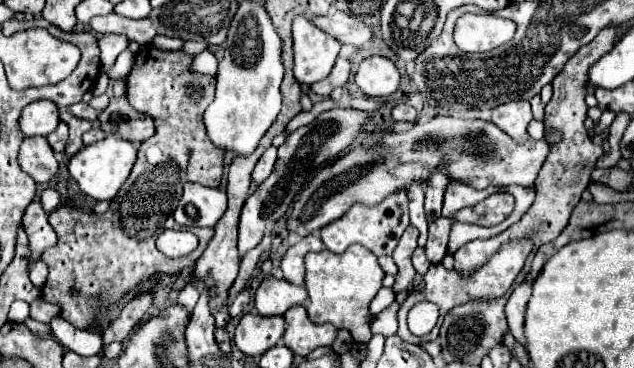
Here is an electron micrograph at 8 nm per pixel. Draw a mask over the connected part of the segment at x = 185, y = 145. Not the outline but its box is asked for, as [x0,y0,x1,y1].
[42,44,224,330]

